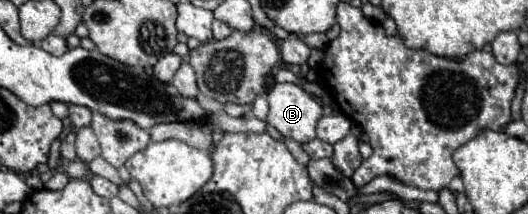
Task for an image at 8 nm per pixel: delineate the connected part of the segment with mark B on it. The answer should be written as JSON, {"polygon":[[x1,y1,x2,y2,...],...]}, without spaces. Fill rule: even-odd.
{"polygon":[[275,83,267,91,267,99,271,107,267,123,271,127,297,143,315,139,315,125,323,117,323,109,307,91,295,83]]}

